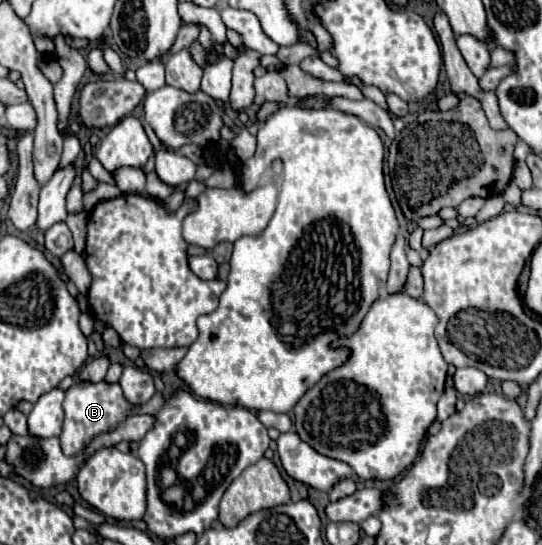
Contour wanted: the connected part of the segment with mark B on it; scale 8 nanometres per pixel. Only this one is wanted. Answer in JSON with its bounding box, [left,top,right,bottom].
[60,381,134,457]

